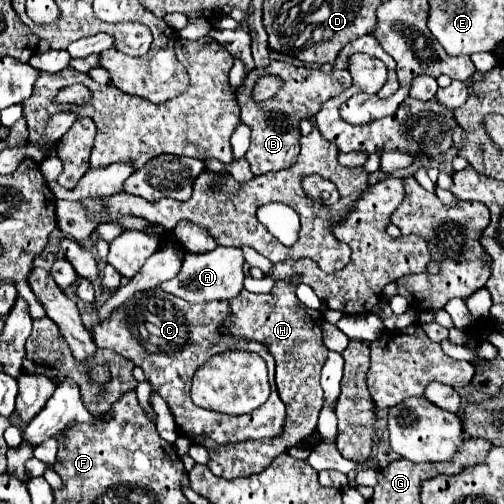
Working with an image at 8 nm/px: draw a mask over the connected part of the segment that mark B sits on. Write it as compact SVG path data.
M271 61L265 71L285 79L285 87L281 89L281 109L273 109L271 113L267 113L261 107L263 103L255 103L251 99L251 85L255 85L255 81L259 79L261 75L259 69L249 71L243 83L235 89L241 107L241 121L251 129L251 147L245 153L245 157L251 163L253 175L263 175L281 167L291 167L299 155L299 139L301 139L299 123L307 117L315 117L329 97L339 95L351 87L351 75L347 69L343 71L333 69L331 73L323 73L321 69L307 69L307 67L295 67L285 61Z

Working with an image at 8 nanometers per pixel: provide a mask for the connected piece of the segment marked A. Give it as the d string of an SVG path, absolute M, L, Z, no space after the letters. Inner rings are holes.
M217 247L209 253L187 253L183 259L183 267L177 273L177 277L161 283L161 289L165 293L173 293L181 299L187 299L189 303L203 303L203 301L215 301L215 299L233 299L243 291L243 251L239 247Z

